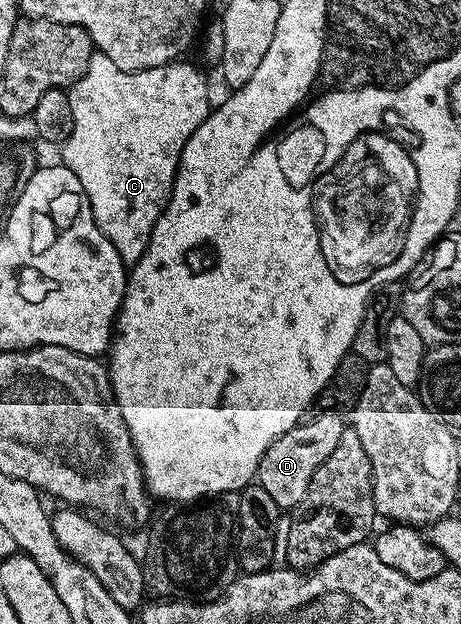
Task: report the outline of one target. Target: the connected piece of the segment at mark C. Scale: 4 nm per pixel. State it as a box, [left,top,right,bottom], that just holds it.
[61,51,213,266]

